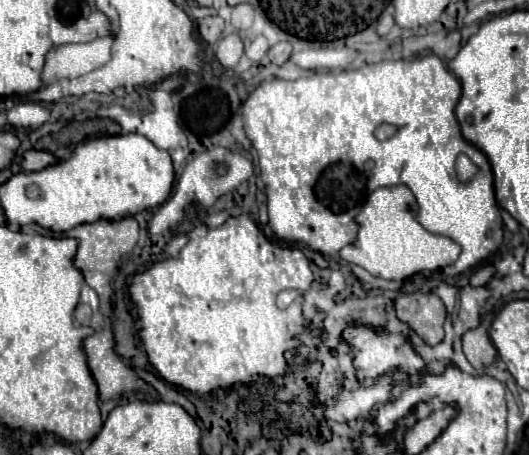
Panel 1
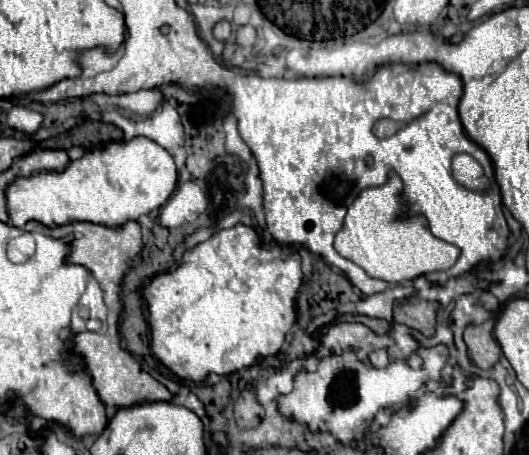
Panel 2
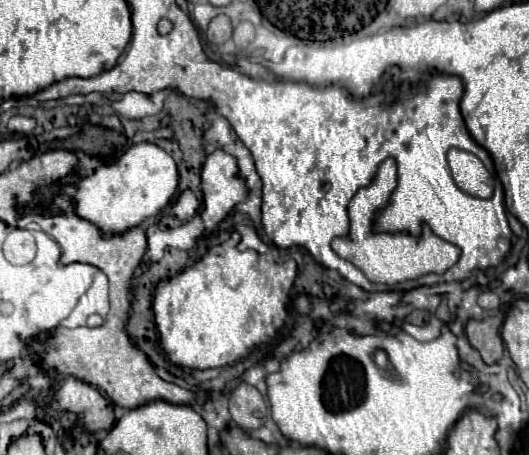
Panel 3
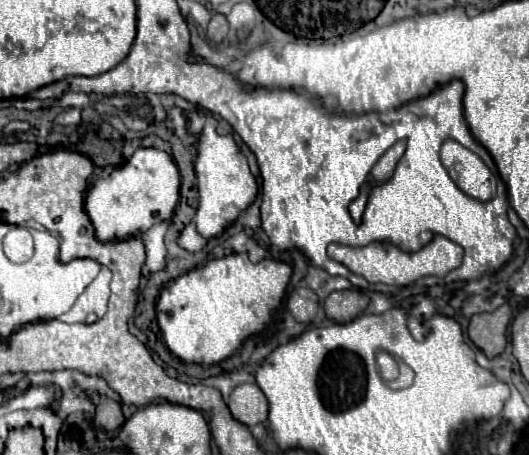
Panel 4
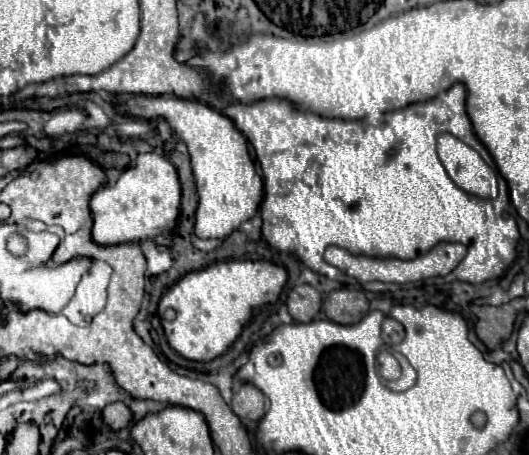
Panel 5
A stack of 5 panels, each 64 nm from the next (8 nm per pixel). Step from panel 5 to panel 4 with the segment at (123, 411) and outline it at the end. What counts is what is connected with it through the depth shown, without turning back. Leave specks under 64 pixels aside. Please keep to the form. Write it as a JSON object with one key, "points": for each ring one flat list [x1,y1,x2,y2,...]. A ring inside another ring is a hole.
{"points":[[92,392,88,394,88,398,94,402,96,406,96,414,94,414,94,426,96,428,104,428,104,430,116,430,122,426,124,422,124,416,122,416,122,410,120,410,120,402,116,400,110,400,98,392]]}

